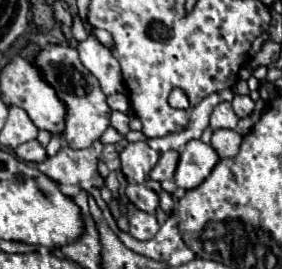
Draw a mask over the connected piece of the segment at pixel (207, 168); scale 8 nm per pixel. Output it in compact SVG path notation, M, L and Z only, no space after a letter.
M200 139L186 143L180 151L178 169L174 175L176 185L186 191L196 189L212 173L218 161L220 161L218 153L210 145L202 143Z

